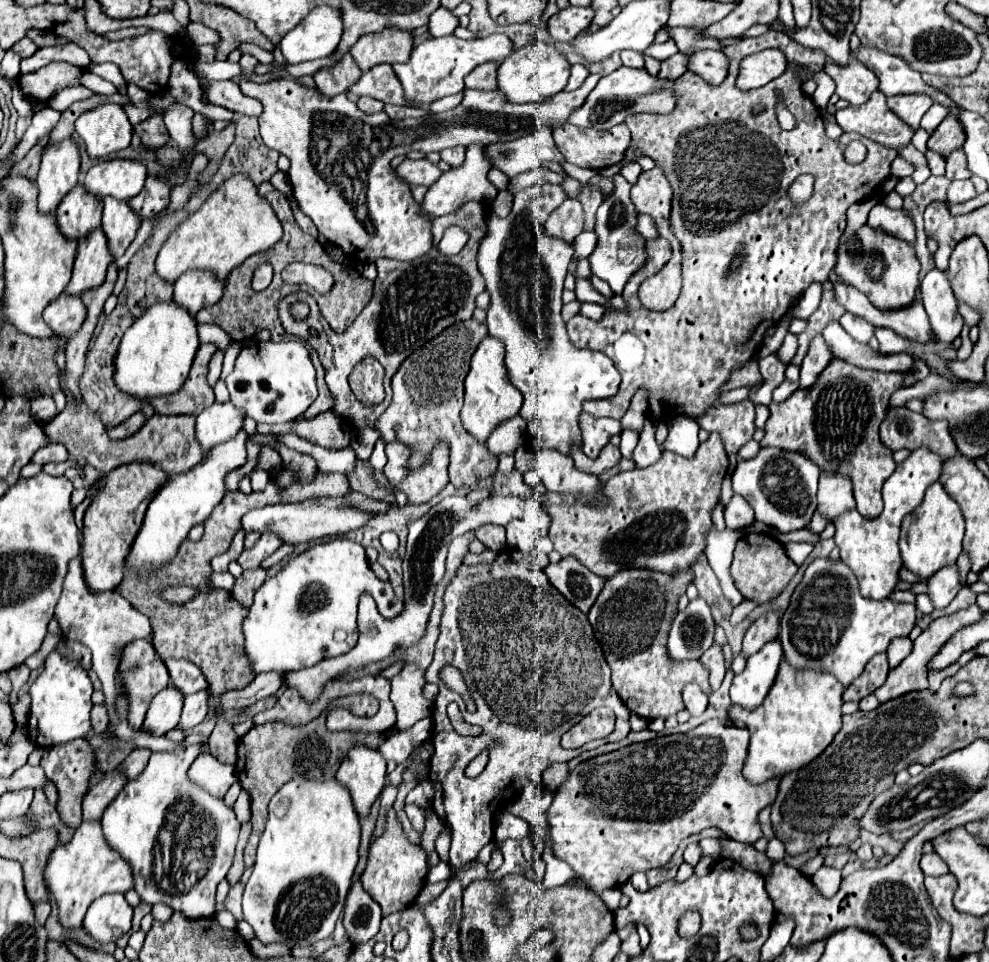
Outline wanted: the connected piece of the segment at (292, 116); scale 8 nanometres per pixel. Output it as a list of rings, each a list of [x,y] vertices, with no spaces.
[[[590,74],[584,84],[574,92],[558,92],[544,102],[530,102],[530,104],[514,104],[510,102],[502,90],[464,90],[464,100],[458,108],[442,112],[442,114],[430,114],[424,118],[414,120],[402,120],[392,122],[386,112],[378,114],[366,114],[362,112],[356,102],[352,102],[346,94],[338,96],[324,96],[316,88],[302,86],[298,80],[279,79],[270,84],[254,84],[248,80],[240,82],[240,90],[244,96],[256,98],[262,102],[264,112],[258,118],[260,122],[260,134],[268,148],[284,154],[292,166],[288,172],[288,178],[294,188],[294,198],[298,200],[300,210],[316,224],[318,232],[328,238],[334,246],[338,246],[344,254],[350,254],[354,260],[362,262],[374,262],[378,258],[396,258],[396,260],[416,260],[432,248],[432,234],[430,226],[432,220],[428,216],[420,216],[420,204],[412,198],[412,192],[408,184],[400,178],[396,178],[396,172],[392,170],[390,162],[392,158],[400,154],[408,154],[410,150],[420,150],[424,154],[428,152],[440,152],[450,146],[468,146],[472,142],[478,144],[492,144],[492,142],[510,142],[520,136],[526,136],[534,132],[540,124],[560,124],[568,120],[568,112],[572,108],[580,108],[584,104],[588,92],[598,84],[600,76]]]

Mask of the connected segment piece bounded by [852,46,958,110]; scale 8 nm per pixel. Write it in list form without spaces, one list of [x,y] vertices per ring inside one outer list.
[[[860,46],[858,50],[852,50],[852,56],[860,60],[864,66],[868,66],[880,80],[880,92],[884,96],[896,96],[896,94],[916,94],[916,92],[928,92],[934,102],[948,104],[950,110],[958,108],[944,92],[934,90],[926,86],[920,78],[920,72],[912,70],[904,60],[898,56],[892,56],[888,52]]]

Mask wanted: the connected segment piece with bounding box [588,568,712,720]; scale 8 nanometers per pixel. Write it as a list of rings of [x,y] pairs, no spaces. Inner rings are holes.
[[[620,570],[610,580],[588,612],[594,636],[604,650],[604,658],[612,668],[612,686],[622,702],[640,718],[668,718],[684,710],[680,688],[688,682],[699,684],[711,694],[709,673],[698,660],[674,664],[666,654],[666,638],[670,632],[672,616],[676,616],[678,600],[666,594],[666,576],[654,570]],[[668,596],[668,602],[666,602]]]

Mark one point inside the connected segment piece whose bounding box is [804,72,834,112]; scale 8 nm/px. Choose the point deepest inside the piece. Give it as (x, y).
(825, 89)

